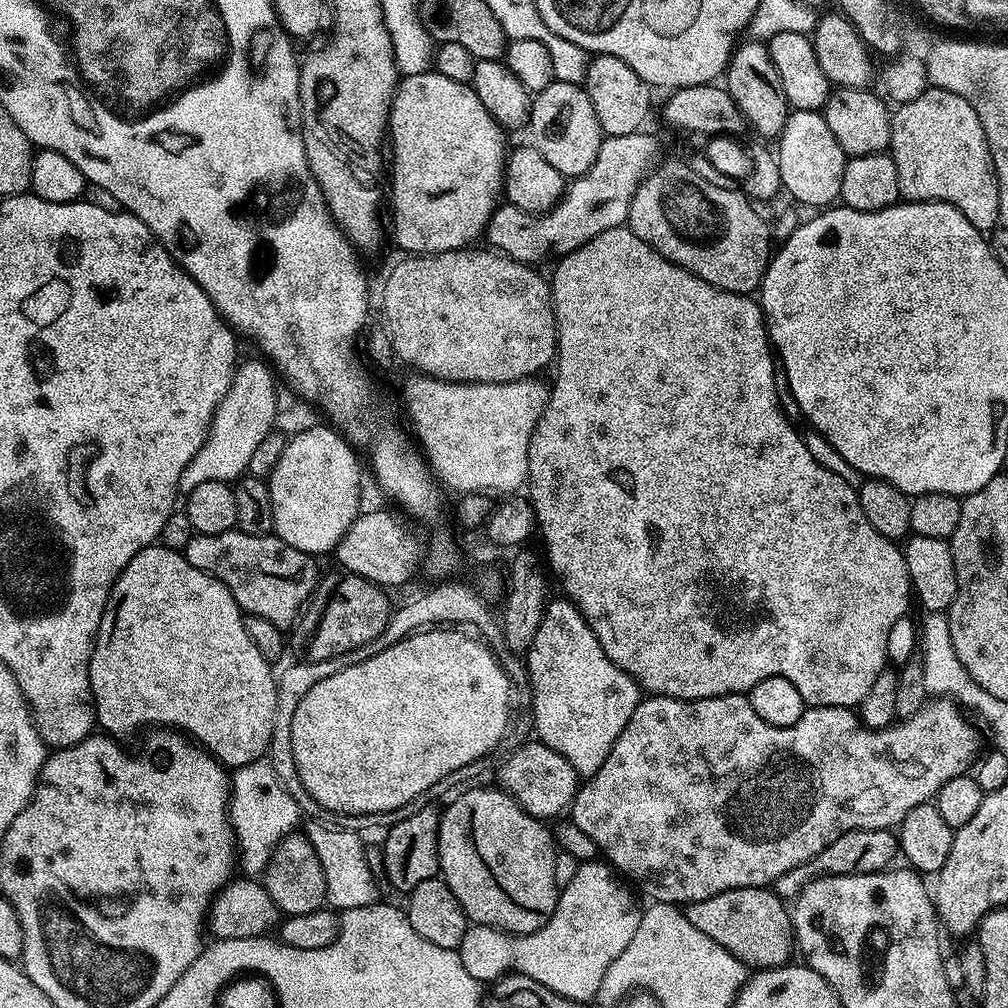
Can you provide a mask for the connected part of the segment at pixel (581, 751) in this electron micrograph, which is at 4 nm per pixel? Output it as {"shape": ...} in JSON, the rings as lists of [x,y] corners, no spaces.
{"shape":[[[567,598],[549,599],[541,625],[526,649],[532,679],[532,724],[538,740],[562,754],[580,778],[590,778],[606,762],[618,734],[630,722],[642,689],[602,650],[594,630]]]}

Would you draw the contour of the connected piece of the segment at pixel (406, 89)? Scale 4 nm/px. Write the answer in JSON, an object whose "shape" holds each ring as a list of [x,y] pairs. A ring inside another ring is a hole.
{"shape":[[[429,70],[422,74],[403,77],[397,83],[396,92],[392,95],[392,109],[388,111],[387,143],[390,145],[390,168],[392,164],[392,185],[386,188],[386,204],[392,207],[392,236],[396,239],[398,247],[404,254],[435,254],[437,252],[456,252],[459,248],[469,247],[472,240],[481,239],[482,233],[488,227],[488,220],[492,217],[492,211],[501,203],[504,190],[504,161],[506,159],[506,147],[504,148],[505,129],[482,106],[478,94],[472,89],[471,83],[463,84],[451,78],[443,77],[435,70]]]}

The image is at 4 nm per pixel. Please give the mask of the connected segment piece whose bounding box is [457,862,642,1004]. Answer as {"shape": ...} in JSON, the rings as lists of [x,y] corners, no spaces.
{"shape":[[[584,862],[581,863],[578,874],[574,874],[570,885],[561,889],[554,914],[548,919],[546,926],[540,927],[538,931],[530,935],[517,936],[485,924],[469,925],[457,948],[466,972],[481,984],[488,984],[510,971],[517,971],[523,976],[541,982],[559,996],[581,1004],[587,1003],[586,1000],[599,995],[606,970],[609,969],[611,962],[626,950],[641,922],[641,907],[637,906],[635,898],[622,883],[624,882],[619,875],[607,863]]]}

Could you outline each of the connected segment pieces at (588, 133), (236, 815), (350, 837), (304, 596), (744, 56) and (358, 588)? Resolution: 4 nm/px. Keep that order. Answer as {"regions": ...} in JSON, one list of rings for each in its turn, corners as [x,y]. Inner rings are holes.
{"regions":[[[[555,79],[550,86],[535,93],[527,127],[532,128],[532,147],[565,178],[575,178],[590,170],[594,158],[598,158],[602,139],[598,114],[594,114],[594,106],[580,84]]],[[[261,758],[246,766],[235,769],[230,776],[230,799],[228,801],[228,818],[232,826],[235,847],[238,849],[238,864],[245,868],[245,873],[260,874],[268,867],[275,850],[288,836],[297,831],[296,823],[302,820],[300,808],[294,798],[282,786],[272,761]]],[[[315,822],[307,826],[307,838],[314,846],[314,854],[318,854],[318,862],[322,862],[322,874],[326,874],[327,903],[336,910],[361,908],[377,903],[378,880],[367,866],[364,852],[366,844],[360,841],[363,840],[361,833]]],[[[239,530],[193,534],[182,551],[190,566],[224,583],[234,594],[241,612],[269,619],[283,630],[316,588],[316,564],[312,561],[315,559],[275,534],[255,536]]],[[[753,40],[747,43],[741,43],[733,51],[732,59],[728,62],[726,87],[741,115],[744,116],[745,125],[753,127],[766,138],[775,139],[779,137],[785,122],[788,121],[788,99],[782,92],[781,80],[769,56],[767,45]]],[[[345,575],[329,600],[320,622],[310,640],[307,657],[322,661],[326,658],[348,653],[350,649],[376,640],[392,613],[387,591],[356,575]]]]}

